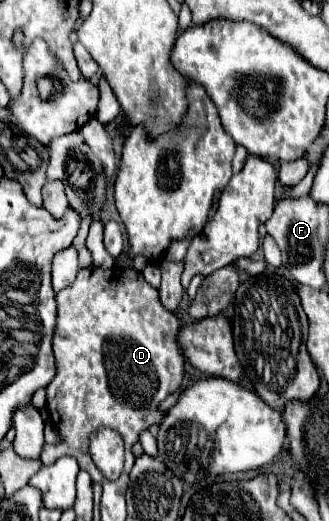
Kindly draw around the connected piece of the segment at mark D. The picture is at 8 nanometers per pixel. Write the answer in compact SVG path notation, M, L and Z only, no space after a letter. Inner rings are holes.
M95 266L83 268L77 274L73 286L57 294L57 326L53 336L57 374L45 390L47 390L47 410L51 420L55 420L53 428L59 432L61 442L55 446L45 444L41 462L53 464L61 456L73 456L77 458L81 470L89 472L93 482L103 484L103 496L105 494L113 496L113 490L117 490L119 494L121 488L127 488L129 470L135 462L135 456L131 452L133 444L139 440L139 434L143 430L151 428L153 424L161 424L163 412L159 404L171 392L177 390L183 378L185 358L177 344L179 330L181 330L179 318L161 306L159 294L143 280L141 272L133 270L129 276L125 270L119 268L111 268L111 270L103 270ZM101 426L117 428L117 432L125 440L125 466L115 482L103 482L103 474L99 472L99 468L95 466L95 462L87 452L89 434Z

